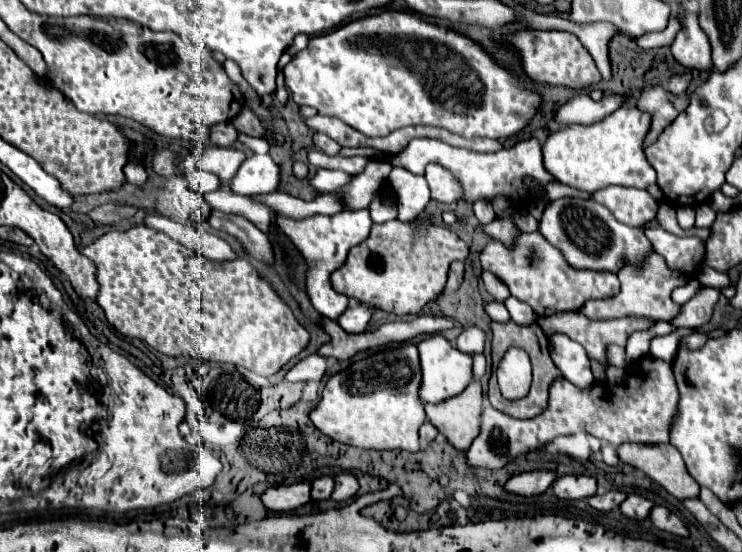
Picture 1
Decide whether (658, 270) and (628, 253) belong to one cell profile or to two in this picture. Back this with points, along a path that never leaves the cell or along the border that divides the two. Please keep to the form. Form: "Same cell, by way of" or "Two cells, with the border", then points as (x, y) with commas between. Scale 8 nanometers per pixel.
Two cells, with the border (617, 275), (619, 270), (626, 266), (632, 267), (633, 270), (638, 270), (646, 263), (646, 259), (655, 253)

